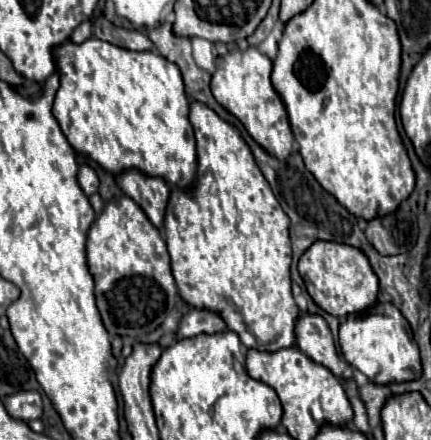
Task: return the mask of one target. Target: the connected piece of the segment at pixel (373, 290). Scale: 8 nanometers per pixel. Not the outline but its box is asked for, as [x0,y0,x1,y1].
[298,242,378,320]

